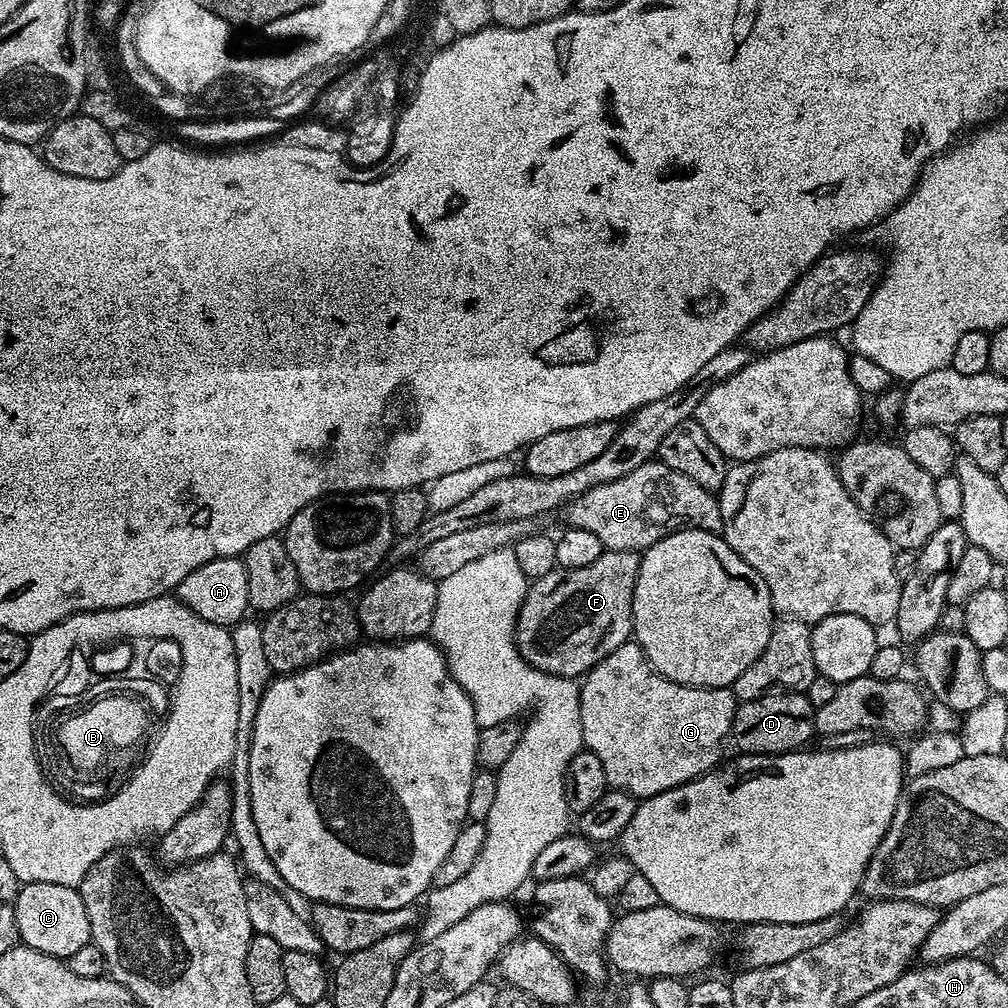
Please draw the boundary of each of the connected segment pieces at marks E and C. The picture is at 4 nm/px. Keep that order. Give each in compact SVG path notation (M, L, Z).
M656 458L638 466L638 470L630 470L630 474L626 474L624 478L614 478L614 482L594 486L586 490L586 494L567 501L563 512L571 527L590 530L590 534L597 536L598 542L602 542L605 549L613 552L643 553L644 549L654 542L682 530L706 530L717 534L723 533L724 530L717 493L703 488L686 474L660 463Z
M54 882L24 884L16 894L14 918L20 935L19 943L42 954L57 956L63 961L67 961L82 946L92 943L86 902L82 902L79 891L70 886L58 886Z

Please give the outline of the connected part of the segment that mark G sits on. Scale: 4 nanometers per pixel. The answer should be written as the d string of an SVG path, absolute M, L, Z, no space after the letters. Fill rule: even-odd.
M629 642L618 646L618 650L614 650L609 656L602 658L596 663L583 677L580 684L580 717L582 718L584 748L587 751L598 754L598 758L602 762L602 770L606 770L609 789L617 792L628 792L631 796L637 798L657 796L666 790L677 788L691 780L697 780L699 776L705 776L707 772L712 771L713 768L721 763L720 747L723 746L724 740L726 744L726 741L729 739L737 703L737 698L732 693L731 688L691 688L685 684L667 680L665 676L658 674L652 669L646 654L642 650L642 646L635 642Z

